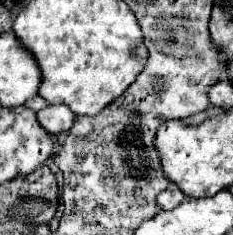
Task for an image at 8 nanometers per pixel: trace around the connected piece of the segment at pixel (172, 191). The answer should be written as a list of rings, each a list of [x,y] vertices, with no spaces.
[[[169,184],[167,190],[163,190],[159,196],[157,196],[157,206],[161,210],[173,210],[181,200],[185,198],[185,194],[175,186],[175,184]]]

